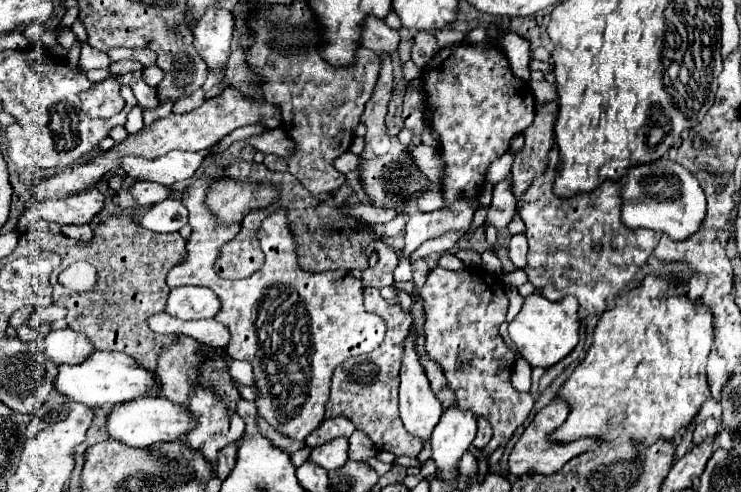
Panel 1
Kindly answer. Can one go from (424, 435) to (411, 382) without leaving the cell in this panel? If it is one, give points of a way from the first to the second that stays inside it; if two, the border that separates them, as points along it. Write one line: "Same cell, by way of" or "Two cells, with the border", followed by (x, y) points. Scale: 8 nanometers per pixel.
Same cell, by way of (421, 409)

